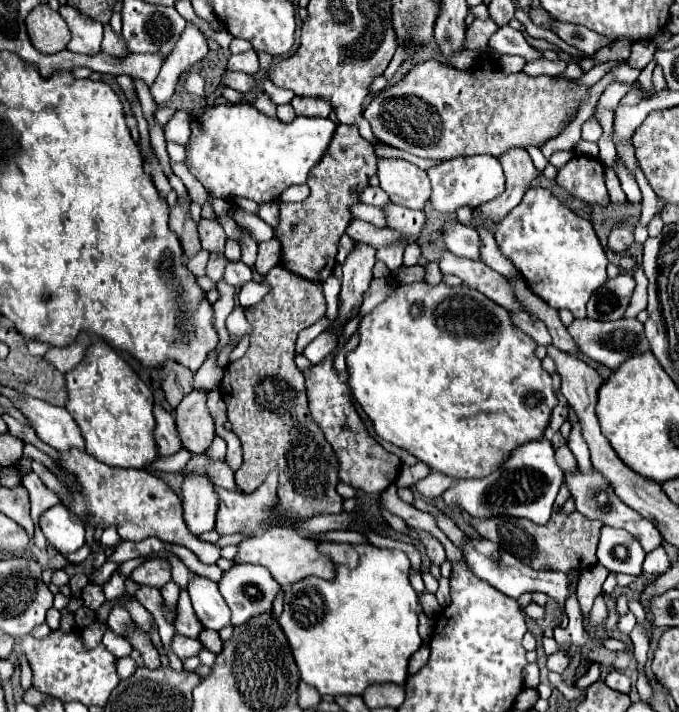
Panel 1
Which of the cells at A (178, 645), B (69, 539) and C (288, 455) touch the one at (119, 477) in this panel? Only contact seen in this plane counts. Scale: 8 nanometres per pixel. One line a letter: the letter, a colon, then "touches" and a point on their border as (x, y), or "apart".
A: apart
B: touches (74, 513)
C: apart

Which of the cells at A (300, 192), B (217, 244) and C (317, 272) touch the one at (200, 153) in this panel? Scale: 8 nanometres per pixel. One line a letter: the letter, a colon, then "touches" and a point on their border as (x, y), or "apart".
A: touches (289, 187)
B: apart
C: touches (322, 157)

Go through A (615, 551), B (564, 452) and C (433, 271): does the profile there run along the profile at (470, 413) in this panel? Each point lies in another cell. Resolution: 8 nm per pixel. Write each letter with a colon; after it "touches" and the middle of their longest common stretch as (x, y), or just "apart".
A: apart
B: apart
C: touches (432, 284)

